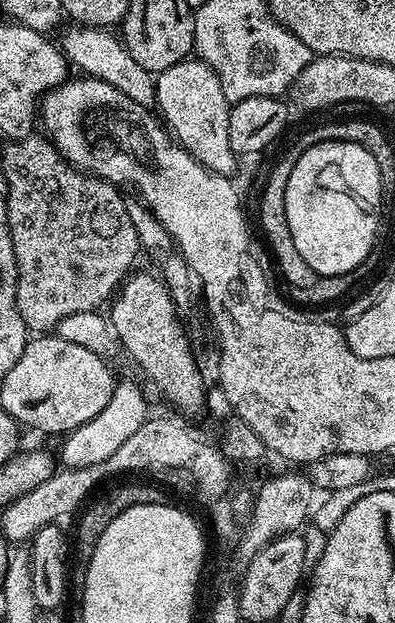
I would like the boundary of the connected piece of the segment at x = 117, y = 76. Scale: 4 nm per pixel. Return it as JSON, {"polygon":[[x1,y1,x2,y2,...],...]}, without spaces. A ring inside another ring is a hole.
{"polygon":[[72,26,72,29,58,40,58,47,69,63,87,76,93,76,96,80,110,82,114,90,122,90,126,98,138,102,142,106,152,108,156,103,156,82,153,73,142,70,134,58,130,58,130,50,124,45,119,35,103,28,85,28]]}

